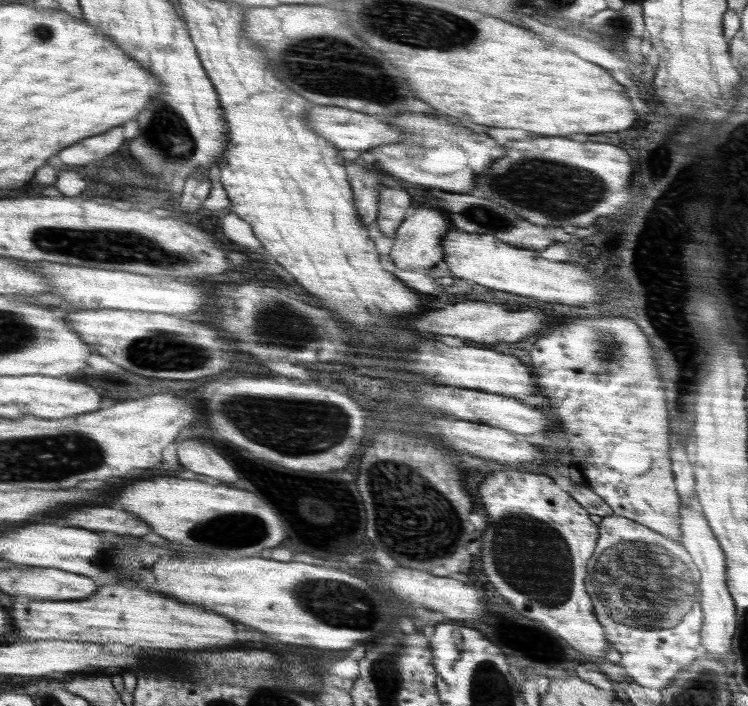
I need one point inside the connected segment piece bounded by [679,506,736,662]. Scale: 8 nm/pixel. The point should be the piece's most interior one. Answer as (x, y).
(717, 630)

